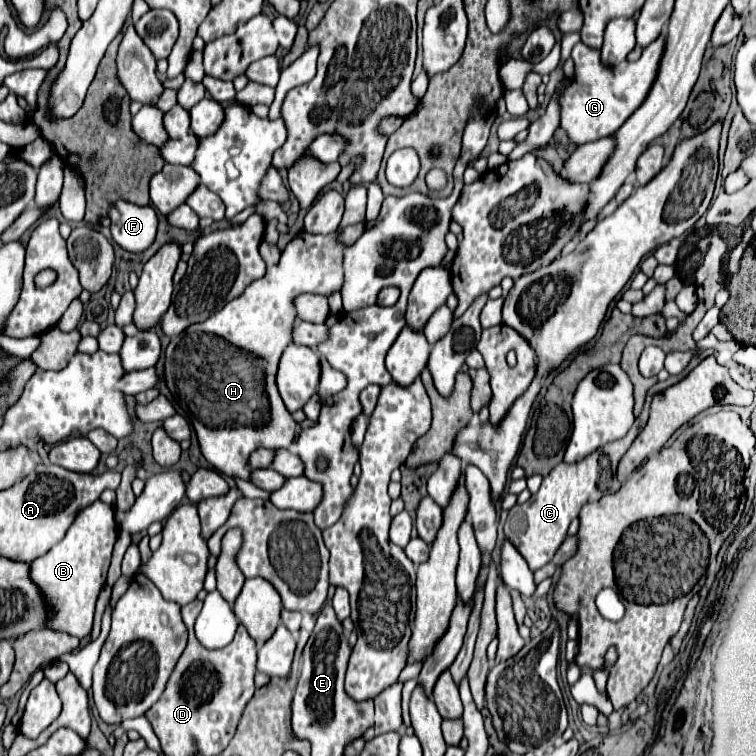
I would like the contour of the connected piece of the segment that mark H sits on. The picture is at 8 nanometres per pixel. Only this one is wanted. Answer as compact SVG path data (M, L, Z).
M351 186L345 198L347 198L345 214L335 232L323 236L323 234L309 234L301 230L285 246L285 250L281 252L281 260L273 268L269 268L263 278L249 284L241 296L231 300L225 308L209 316L205 322L193 324L181 334L181 342L177 344L173 354L173 370L165 372L167 386L173 394L179 414L183 414L191 422L193 430L197 432L201 454L219 472L231 478L249 480L251 468L247 466L247 456L251 456L255 448L289 448L297 434L297 422L287 412L279 396L279 390L275 388L275 376L283 350L293 342L291 328L295 328L295 320L297 320L295 296L301 294L331 296L333 292L341 292L343 288L343 252L347 244L343 244L339 236L343 228L365 220L367 188Z

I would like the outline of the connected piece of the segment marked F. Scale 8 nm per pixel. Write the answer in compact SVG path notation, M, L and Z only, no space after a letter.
M119 200L111 210L113 240L127 252L145 252L157 234L157 216L151 206L137 206Z

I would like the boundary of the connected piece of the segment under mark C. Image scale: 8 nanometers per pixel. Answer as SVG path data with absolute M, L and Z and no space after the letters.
M645 404L641 416L635 420L635 424L631 426L631 430L627 432L625 438L605 444L603 448L589 454L585 460L581 460L577 464L565 464L565 462L557 464L557 468L553 468L543 478L543 484L541 484L539 492L531 496L531 502L517 504L515 508L509 510L509 518L505 522L505 538L511 540L511 544L519 550L519 554L525 556L529 570L535 572L553 560L555 552L559 550L559 546L567 538L567 530L569 530L571 520L577 518L583 504L589 502L595 496L595 492L599 492L597 480L601 476L615 476L619 460L629 450L633 440L639 436L639 432L647 424L647 420L649 420L649 404Z

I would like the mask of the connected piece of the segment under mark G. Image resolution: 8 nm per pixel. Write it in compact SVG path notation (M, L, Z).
M663 32L643 50L643 56L637 62L623 60L617 66L603 66L599 50L593 50L583 42L573 48L571 58L575 62L575 78L561 98L561 128L567 130L569 138L575 144L595 142L599 138L611 136L625 124L625 120L639 108L639 104L643 104L647 92L651 90L651 84L655 82L655 72L659 70L665 42L667 34Z

